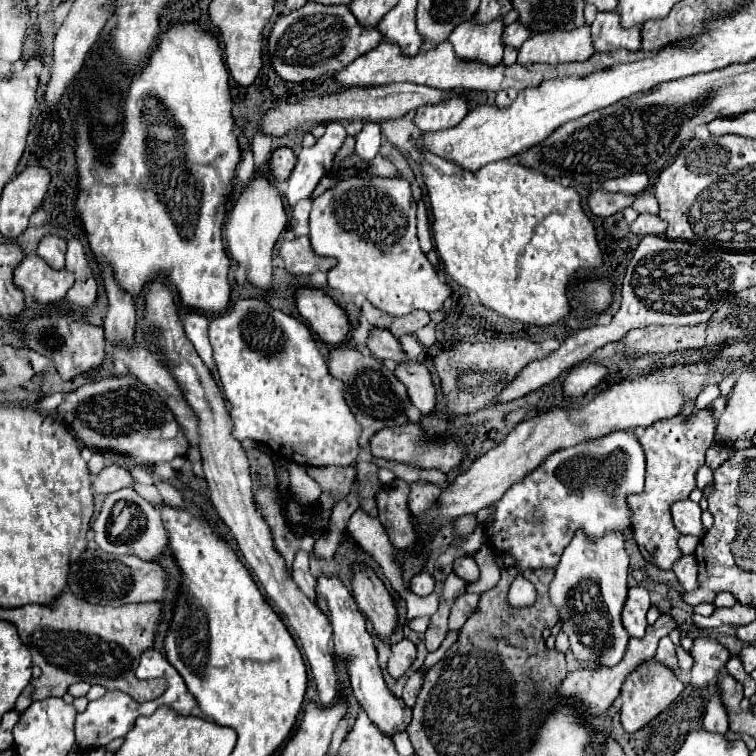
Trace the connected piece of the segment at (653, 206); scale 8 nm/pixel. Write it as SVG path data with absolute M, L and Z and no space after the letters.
M649 189L638 196L638 202L632 204L632 208L639 214L650 213L657 215L659 213L659 204L654 196L649 195Z

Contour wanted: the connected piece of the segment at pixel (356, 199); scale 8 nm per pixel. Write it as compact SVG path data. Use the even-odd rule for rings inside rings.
M346 178L312 200L310 242L318 256L332 256L338 264L328 272L328 286L346 296L362 294L390 316L414 310L436 312L452 298L448 282L436 274L416 238L416 200L404 178Z

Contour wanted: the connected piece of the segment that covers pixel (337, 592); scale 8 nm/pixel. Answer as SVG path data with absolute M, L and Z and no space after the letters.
M318 578L318 606L324 610L324 614L328 616L332 630L334 630L334 646L336 646L336 654L340 658L346 660L346 668L348 668L348 676L350 676L350 684L354 690L354 696L358 698L360 706L366 710L368 718L386 734L394 734L398 730L404 730L408 726L408 722L412 720L412 710L404 706L402 700L398 700L386 686L384 676L382 676L382 668L378 664L378 652L376 652L376 644L372 634L366 630L366 618L360 614L356 600L350 592L350 588L346 588L338 578Z

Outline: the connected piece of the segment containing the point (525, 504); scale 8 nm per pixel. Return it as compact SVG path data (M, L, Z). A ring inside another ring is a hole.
M614 432L614 434L608 434L608 436L602 436L598 440L588 440L588 442L582 442L578 446L572 446L568 450L560 450L560 452L554 452L552 456L548 456L548 460L544 464L540 464L532 474L528 474L520 484L514 484L502 500L498 500L494 506L488 506L492 508L492 516L490 520L484 524L484 530L486 530L486 544L496 552L496 554L504 554L504 556L512 556L516 560L516 568L518 572L524 572L528 568L536 570L536 568L556 568L558 562L560 562L560 556L562 556L562 550L570 544L570 538L574 538L574 534L578 530L584 530L586 536L590 538L602 538L610 532L620 532L626 536L632 534L632 514L630 514L630 506L626 502L626 498L630 494L642 494L644 490L644 482L646 482L646 454L642 454L642 444L638 442L638 438L634 438L632 432Z

